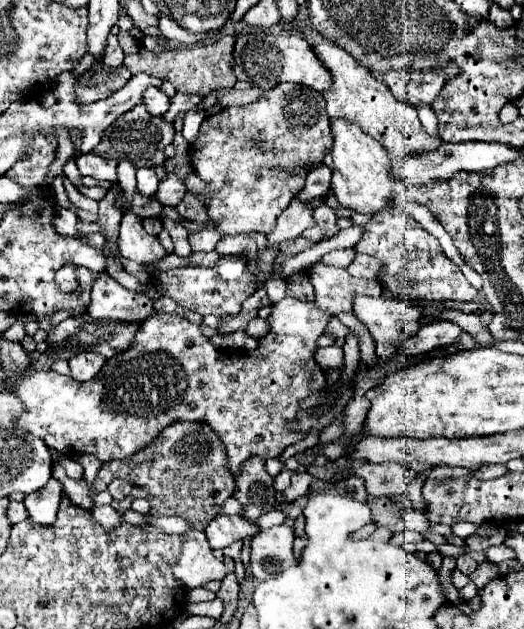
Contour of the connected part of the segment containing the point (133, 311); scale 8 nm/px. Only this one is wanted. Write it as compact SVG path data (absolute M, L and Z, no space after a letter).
M102 272L92 284L92 302L86 312L96 320L144 322L154 312L154 306L146 294L126 290Z

